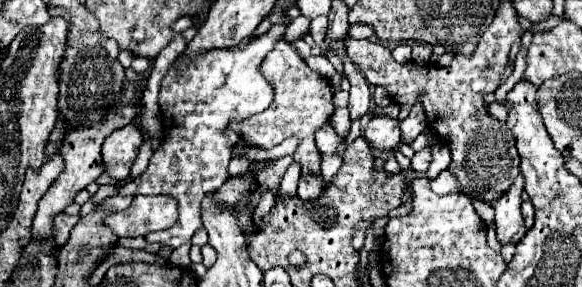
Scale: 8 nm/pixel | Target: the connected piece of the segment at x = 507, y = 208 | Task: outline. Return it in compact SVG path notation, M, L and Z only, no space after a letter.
M517 176L517 182L501 194L491 206L495 208L495 228L497 240L505 242L519 242L525 236L523 216L521 216L521 194L523 194L523 176Z

